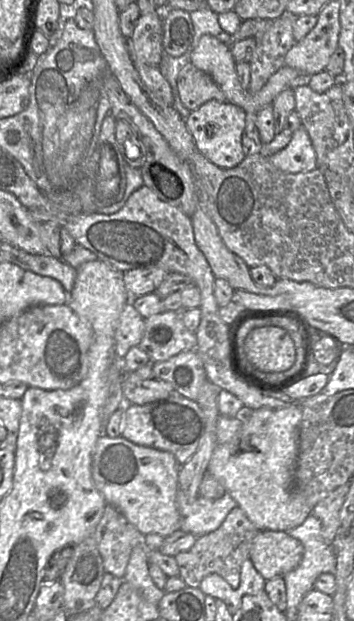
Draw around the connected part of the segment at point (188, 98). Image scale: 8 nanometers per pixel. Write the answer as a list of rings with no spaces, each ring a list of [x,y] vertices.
[[[190,62],[180,69],[176,82],[180,100],[190,111],[198,109],[209,100],[226,101],[225,95],[211,76]]]

